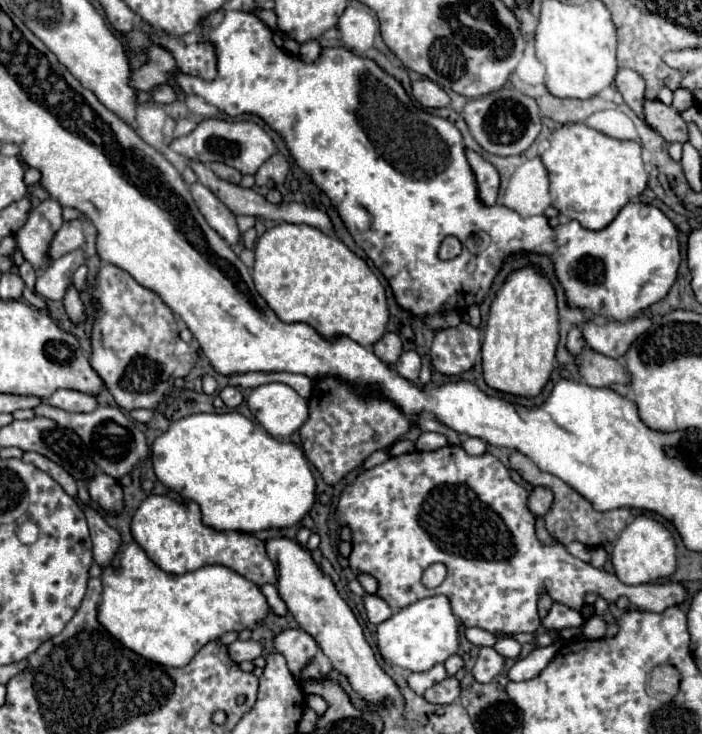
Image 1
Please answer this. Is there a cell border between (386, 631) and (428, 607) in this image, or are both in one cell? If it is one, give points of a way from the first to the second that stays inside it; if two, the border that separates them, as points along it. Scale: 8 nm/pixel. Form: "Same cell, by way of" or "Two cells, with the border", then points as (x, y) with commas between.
Same cell, by way of (404, 619)

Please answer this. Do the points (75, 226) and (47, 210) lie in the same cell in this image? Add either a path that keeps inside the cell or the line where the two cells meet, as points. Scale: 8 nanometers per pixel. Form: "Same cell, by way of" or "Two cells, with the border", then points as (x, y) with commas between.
Two cells, with the border (49, 262), (48, 258), (46, 257), (49, 242), (51, 242), (53, 236), (61, 229), (61, 226), (64, 224), (64, 222)

